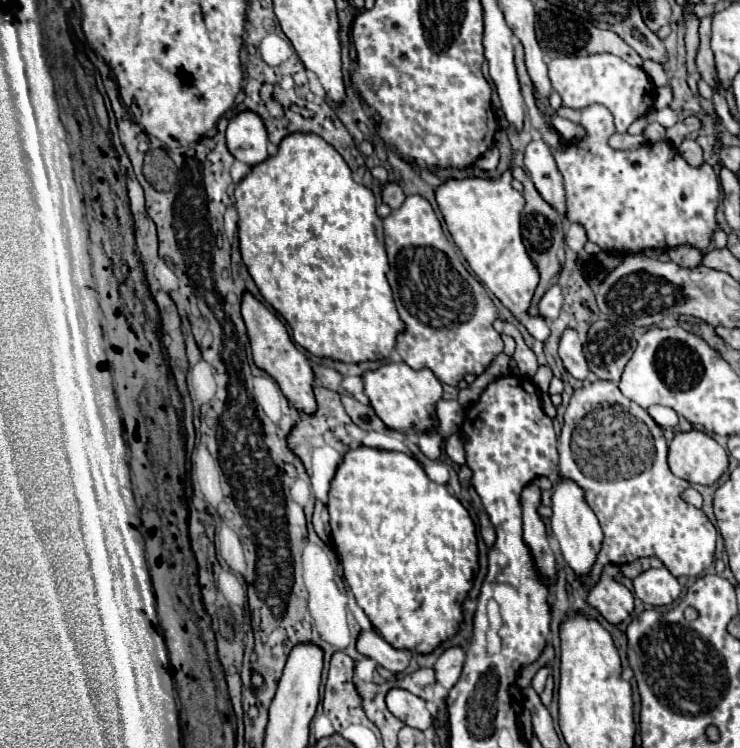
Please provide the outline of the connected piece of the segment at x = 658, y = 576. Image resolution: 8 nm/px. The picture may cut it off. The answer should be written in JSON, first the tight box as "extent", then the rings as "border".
{"extent":[632,567,682,607],"border":[[[666,567],[648,569],[640,573],[632,583],[634,583],[634,593],[644,603],[654,607],[670,605],[680,597],[680,591],[682,591],[678,579]]]}

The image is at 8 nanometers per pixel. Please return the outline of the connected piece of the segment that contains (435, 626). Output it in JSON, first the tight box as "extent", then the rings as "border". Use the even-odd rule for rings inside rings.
{"extent":[328,447,478,653],"border":[[[358,447],[346,453],[342,465],[338,467],[330,495],[328,495],[328,511],[330,511],[330,529],[332,529],[332,539],[338,549],[340,565],[342,565],[342,575],[344,581],[350,585],[350,591],[356,599],[356,603],[364,609],[366,617],[372,621],[374,629],[396,649],[412,651],[412,653],[432,653],[442,641],[454,637],[458,633],[460,623],[464,621],[462,615],[462,603],[468,597],[468,591],[472,589],[474,573],[478,571],[478,547],[476,547],[476,527],[468,515],[468,511],[462,507],[462,503],[448,493],[446,485],[438,485],[430,481],[424,473],[424,469],[406,453],[396,453],[396,451],[382,451],[382,449],[372,449],[372,447]]]}

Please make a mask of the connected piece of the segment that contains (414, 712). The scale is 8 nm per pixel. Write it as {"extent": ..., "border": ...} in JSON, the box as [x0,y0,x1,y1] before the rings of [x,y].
{"extent":[386,689,434,731],"border":[[[392,689],[386,695],[386,705],[398,719],[402,719],[406,725],[410,725],[414,729],[426,731],[428,727],[432,727],[434,719],[430,715],[430,711],[426,709],[424,699],[412,695],[410,691]]]}

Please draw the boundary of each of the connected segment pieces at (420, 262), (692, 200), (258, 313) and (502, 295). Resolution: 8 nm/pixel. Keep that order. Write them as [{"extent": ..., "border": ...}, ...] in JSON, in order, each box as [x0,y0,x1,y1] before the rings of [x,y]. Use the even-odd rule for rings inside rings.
[{"extent":[384,195,504,387],"border":[[[420,195],[406,197],[404,205],[384,219],[384,235],[386,255],[390,261],[388,281],[394,293],[396,309],[400,313],[400,319],[404,321],[404,331],[400,331],[396,337],[396,353],[400,355],[400,359],[406,361],[412,369],[432,369],[442,383],[454,387],[468,373],[480,375],[504,351],[502,337],[494,331],[498,309],[480,281],[468,273],[462,259],[458,257],[456,247],[444,237],[442,225],[434,215],[430,203]]]},{"extent":[554,103,720,253],"border":[[[594,103],[594,105],[588,105],[584,109],[570,109],[570,107],[558,107],[556,111],[560,117],[566,117],[578,125],[584,127],[586,135],[576,141],[576,143],[568,143],[564,149],[560,151],[554,151],[554,159],[556,159],[556,165],[564,177],[564,183],[566,183],[566,201],[568,201],[568,221],[570,223],[580,223],[586,227],[586,233],[588,233],[588,241],[600,245],[604,251],[610,251],[610,253],[640,253],[642,249],[672,249],[672,247],[680,247],[680,245],[688,245],[688,247],[696,247],[700,249],[702,253],[710,247],[712,243],[712,233],[714,233],[714,227],[716,227],[716,209],[718,209],[718,195],[720,195],[720,187],[718,187],[718,177],[714,173],[714,169],[704,163],[700,167],[690,167],[682,155],[674,149],[672,143],[668,141],[658,141],[658,143],[644,143],[640,145],[638,149],[634,151],[618,151],[618,149],[612,149],[608,145],[608,137],[616,133],[616,127],[614,127],[614,117],[612,113],[600,105],[600,103]]]},{"extent":[242,293,318,415],"border":[[[246,293],[242,299],[242,317],[244,317],[246,329],[248,329],[252,357],[254,357],[256,367],[266,371],[280,385],[290,407],[294,407],[298,413],[314,415],[318,409],[314,393],[312,393],[316,375],[314,375],[314,369],[312,369],[308,357],[304,353],[300,353],[296,349],[296,345],[292,343],[284,323],[276,317],[276,313],[270,313],[270,309],[264,307],[260,301],[256,301],[250,293]]]},{"extent":[434,169,550,341],"border":[[[506,169],[496,179],[448,179],[434,189],[436,203],[444,215],[454,243],[460,247],[476,277],[526,325],[534,339],[546,341],[550,335],[548,323],[540,315],[528,313],[528,305],[538,285],[538,269],[532,265],[520,235],[520,213],[524,207],[524,197],[512,189],[510,181],[510,169]]]}]

